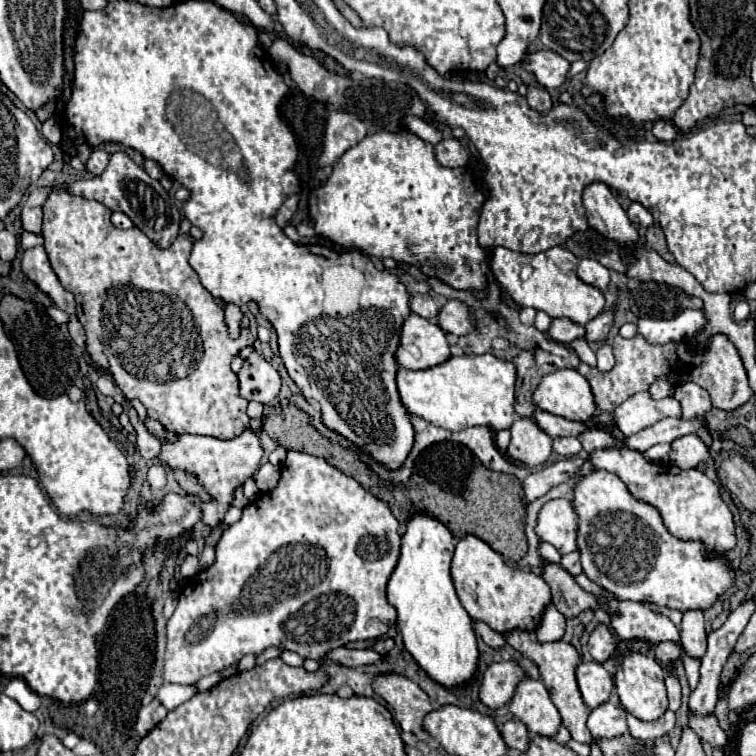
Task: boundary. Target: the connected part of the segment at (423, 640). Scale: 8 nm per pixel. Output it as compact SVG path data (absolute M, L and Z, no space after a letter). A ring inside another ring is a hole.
M415 513L407 523L401 557L387 585L387 601L397 609L405 649L433 681L447 689L471 683L479 661L473 619L463 609L451 577L455 545L457 539L443 523Z

